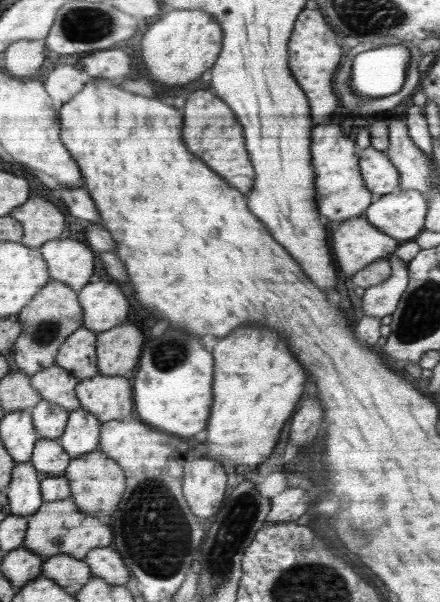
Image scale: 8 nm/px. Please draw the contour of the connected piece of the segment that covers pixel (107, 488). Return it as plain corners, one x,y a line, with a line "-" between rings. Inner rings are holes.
98,448
71,459
66,467
65,476
70,480
69,487
73,501
86,515
106,518
108,514
114,512
116,504
123,498
123,492
127,488
127,476
124,475
123,468

